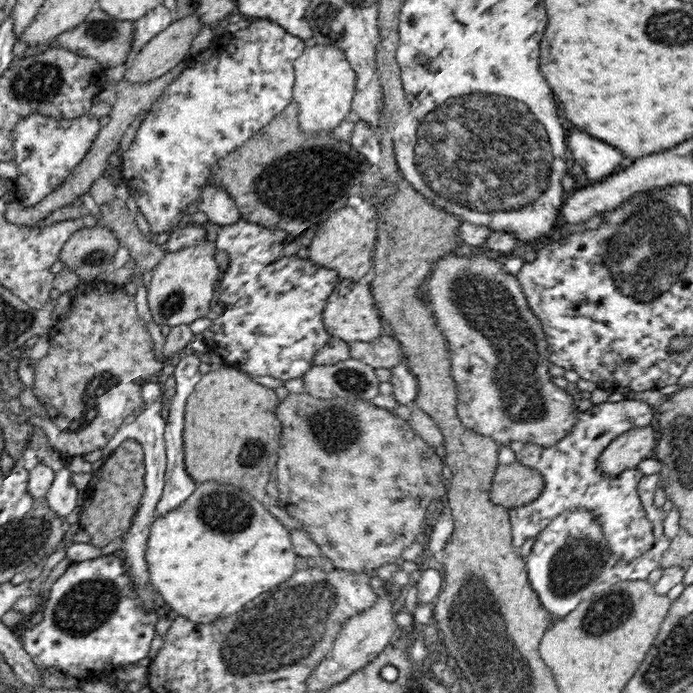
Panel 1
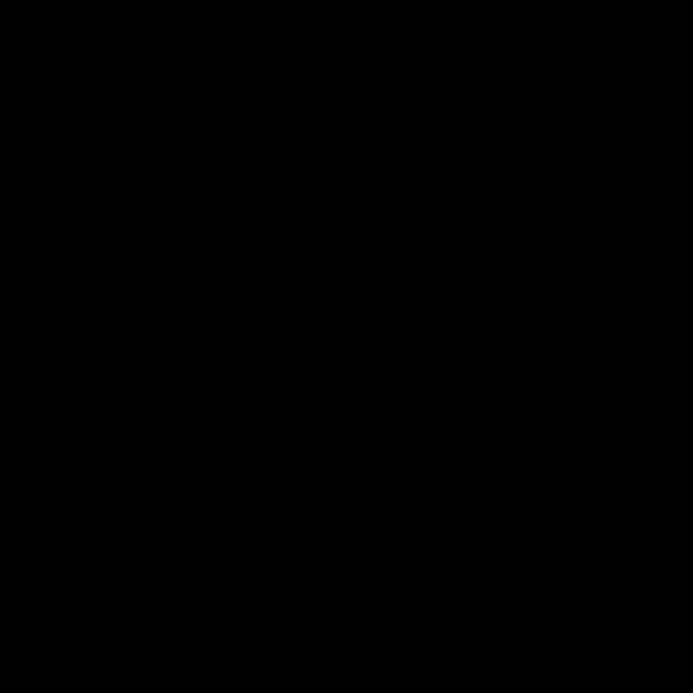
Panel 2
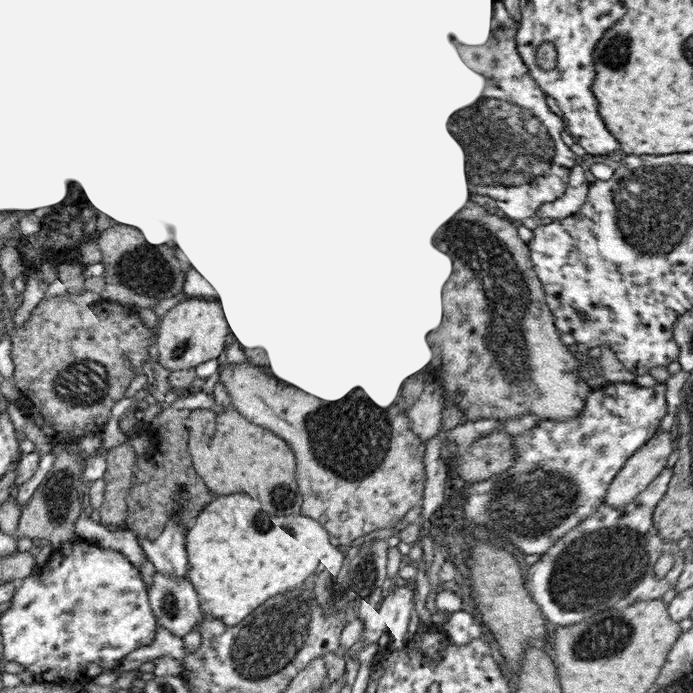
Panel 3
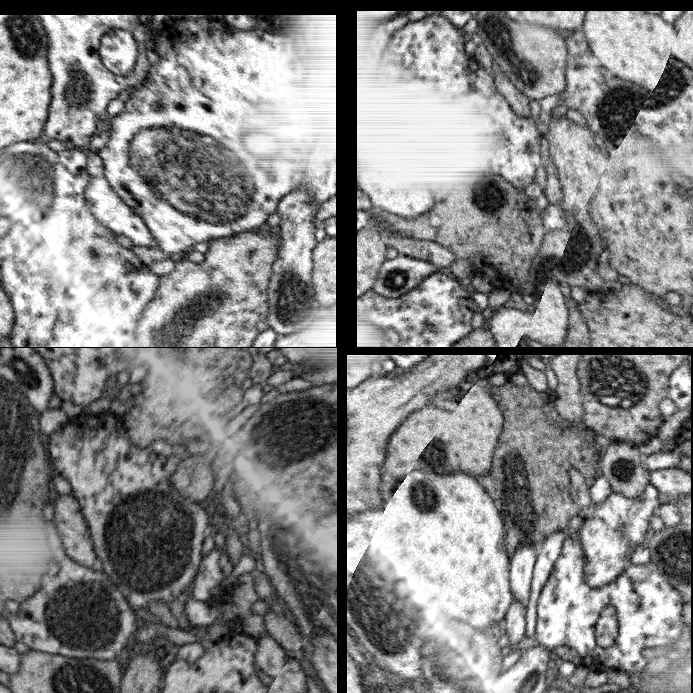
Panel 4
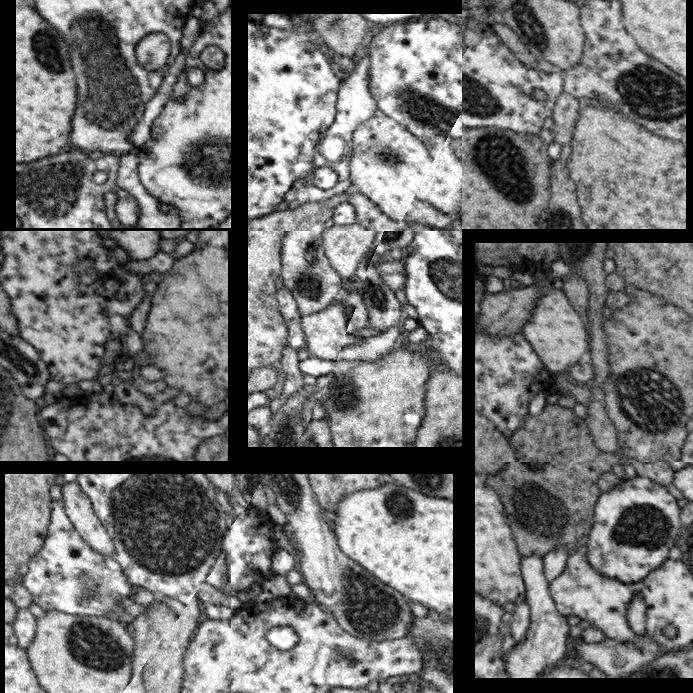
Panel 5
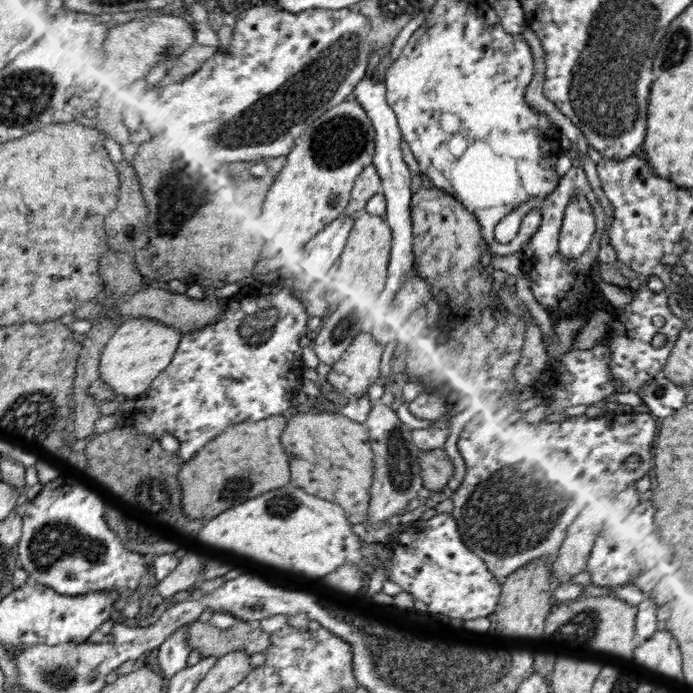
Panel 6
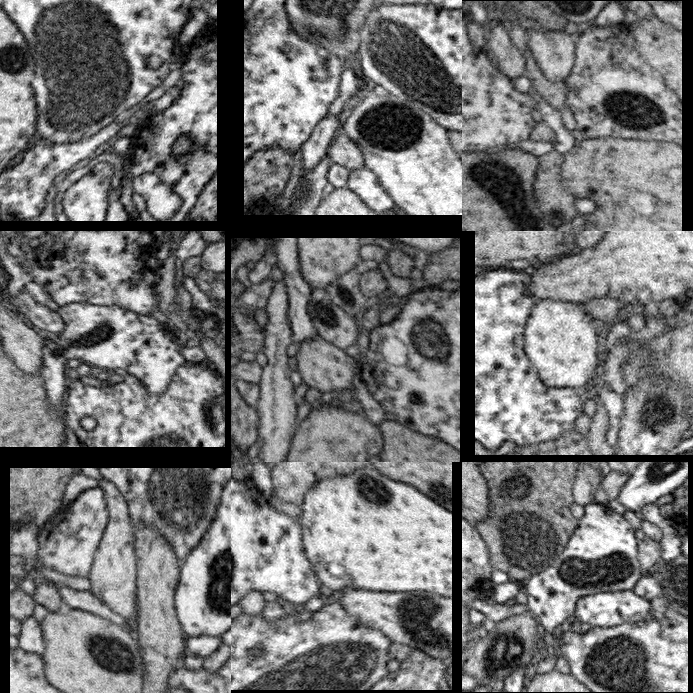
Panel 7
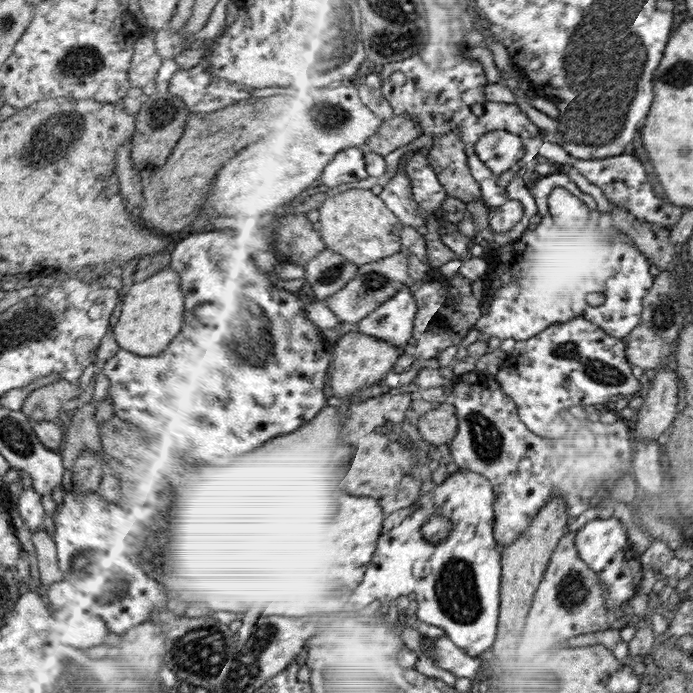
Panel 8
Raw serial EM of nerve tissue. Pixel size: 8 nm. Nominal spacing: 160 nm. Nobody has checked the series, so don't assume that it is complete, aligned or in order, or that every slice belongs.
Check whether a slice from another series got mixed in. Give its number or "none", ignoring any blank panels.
none

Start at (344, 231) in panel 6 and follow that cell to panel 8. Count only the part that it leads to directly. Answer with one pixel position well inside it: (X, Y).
(349, 166)

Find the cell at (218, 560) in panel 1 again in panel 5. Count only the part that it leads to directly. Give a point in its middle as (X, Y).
(428, 550)

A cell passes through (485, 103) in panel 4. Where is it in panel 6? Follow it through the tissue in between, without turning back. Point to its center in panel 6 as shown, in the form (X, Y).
(286, 70)

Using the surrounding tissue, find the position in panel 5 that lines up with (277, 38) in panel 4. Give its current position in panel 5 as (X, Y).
(298, 27)

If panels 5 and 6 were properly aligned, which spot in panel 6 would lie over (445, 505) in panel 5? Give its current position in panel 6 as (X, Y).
(224, 510)

